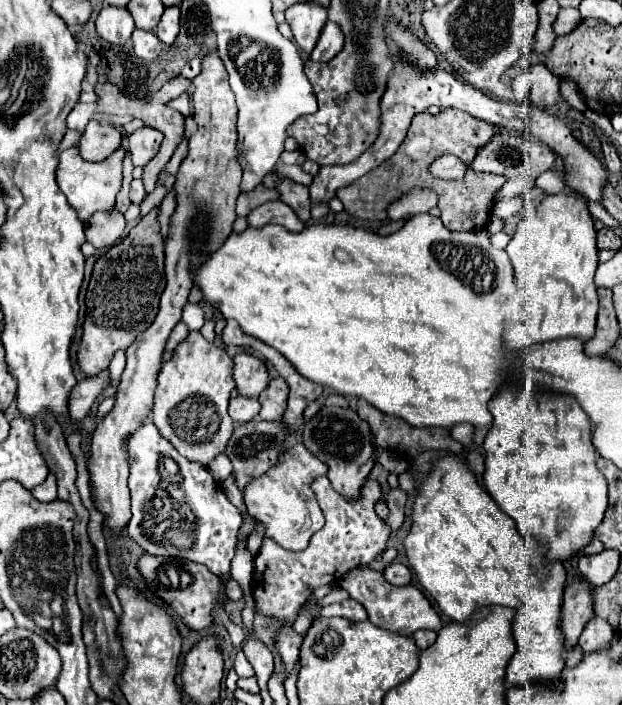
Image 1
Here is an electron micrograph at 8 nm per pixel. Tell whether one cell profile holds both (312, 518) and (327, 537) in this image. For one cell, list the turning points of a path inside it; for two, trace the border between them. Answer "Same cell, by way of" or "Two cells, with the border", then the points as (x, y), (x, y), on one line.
Two cells, with the border (287, 550), (304, 551), (309, 546), (312, 536), (324, 527), (324, 513), (318, 504), (314, 491), (309, 489)

